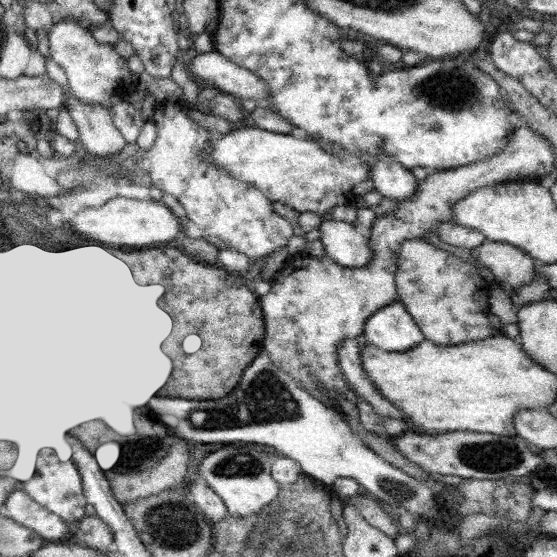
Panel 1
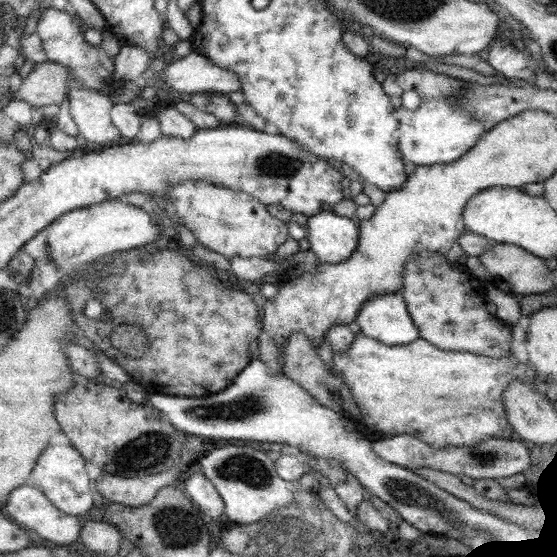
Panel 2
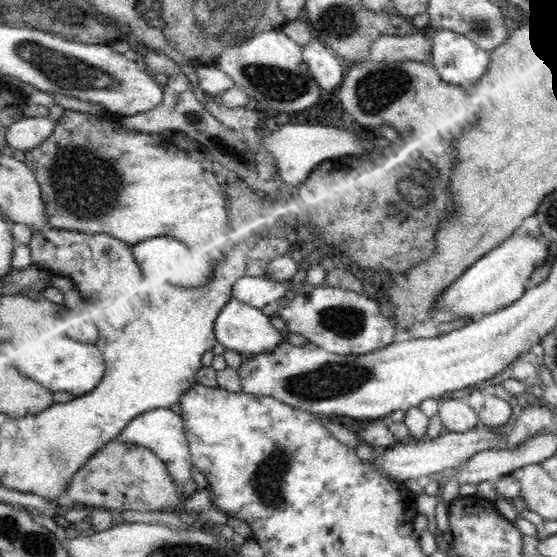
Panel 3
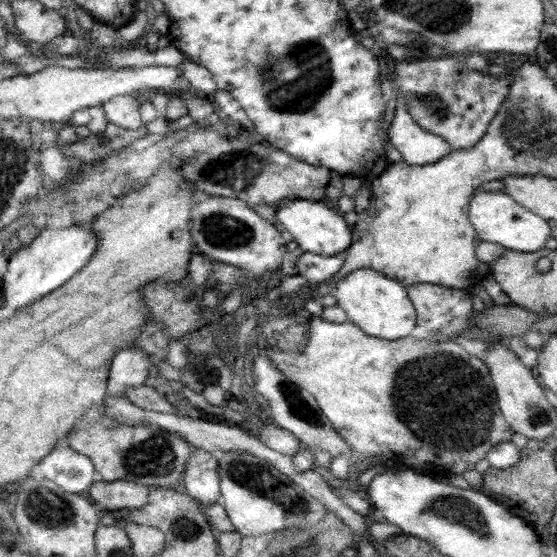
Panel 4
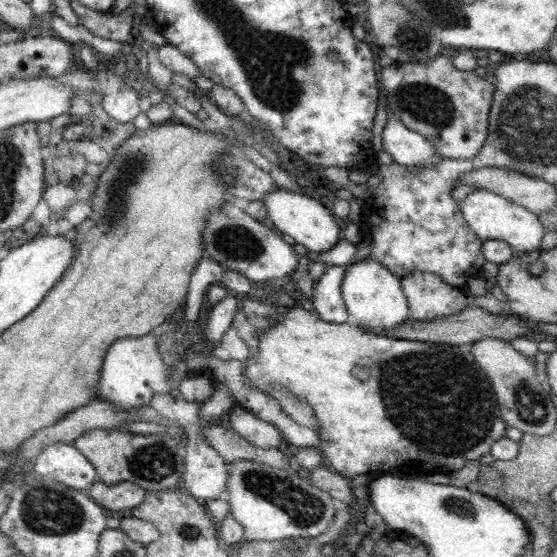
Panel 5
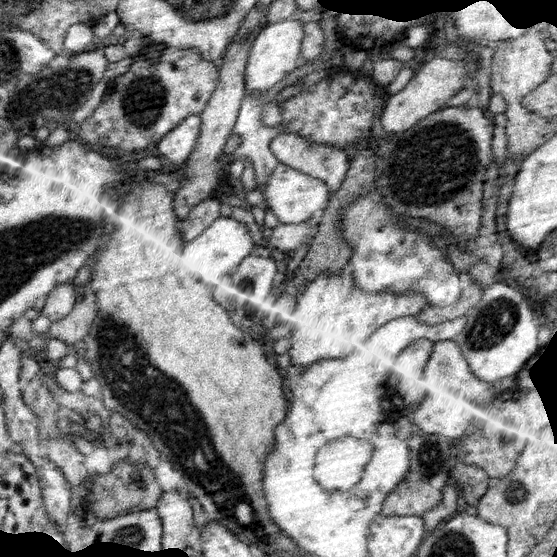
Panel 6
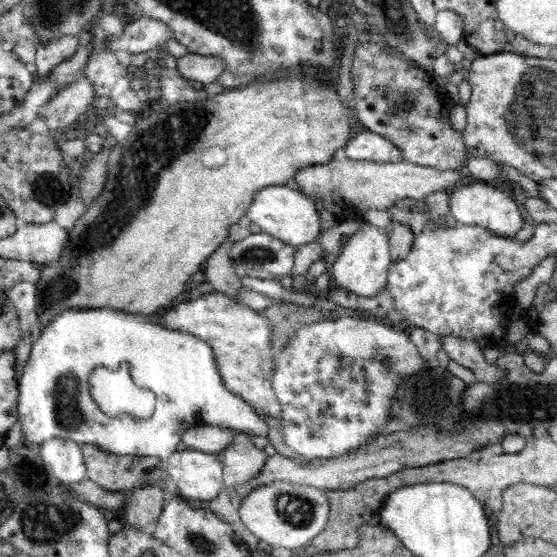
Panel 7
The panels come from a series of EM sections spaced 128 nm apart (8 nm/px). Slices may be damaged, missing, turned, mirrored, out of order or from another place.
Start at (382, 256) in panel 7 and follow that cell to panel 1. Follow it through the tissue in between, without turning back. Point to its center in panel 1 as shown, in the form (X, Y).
(392, 328)

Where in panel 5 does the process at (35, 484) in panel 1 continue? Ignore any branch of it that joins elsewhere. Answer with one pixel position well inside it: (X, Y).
(64, 463)

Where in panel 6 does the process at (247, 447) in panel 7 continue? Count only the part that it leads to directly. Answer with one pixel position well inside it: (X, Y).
(447, 365)

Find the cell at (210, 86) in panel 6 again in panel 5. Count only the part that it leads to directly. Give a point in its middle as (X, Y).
(450, 107)

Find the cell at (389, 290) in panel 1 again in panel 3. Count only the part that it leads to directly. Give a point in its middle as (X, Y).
(151, 343)

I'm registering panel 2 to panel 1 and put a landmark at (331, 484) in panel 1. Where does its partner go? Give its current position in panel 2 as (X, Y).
(331, 484)

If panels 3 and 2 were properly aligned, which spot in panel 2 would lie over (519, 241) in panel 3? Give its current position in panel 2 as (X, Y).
(40, 281)

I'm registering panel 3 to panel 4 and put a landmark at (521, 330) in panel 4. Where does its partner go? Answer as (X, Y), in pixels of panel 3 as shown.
(27, 263)

